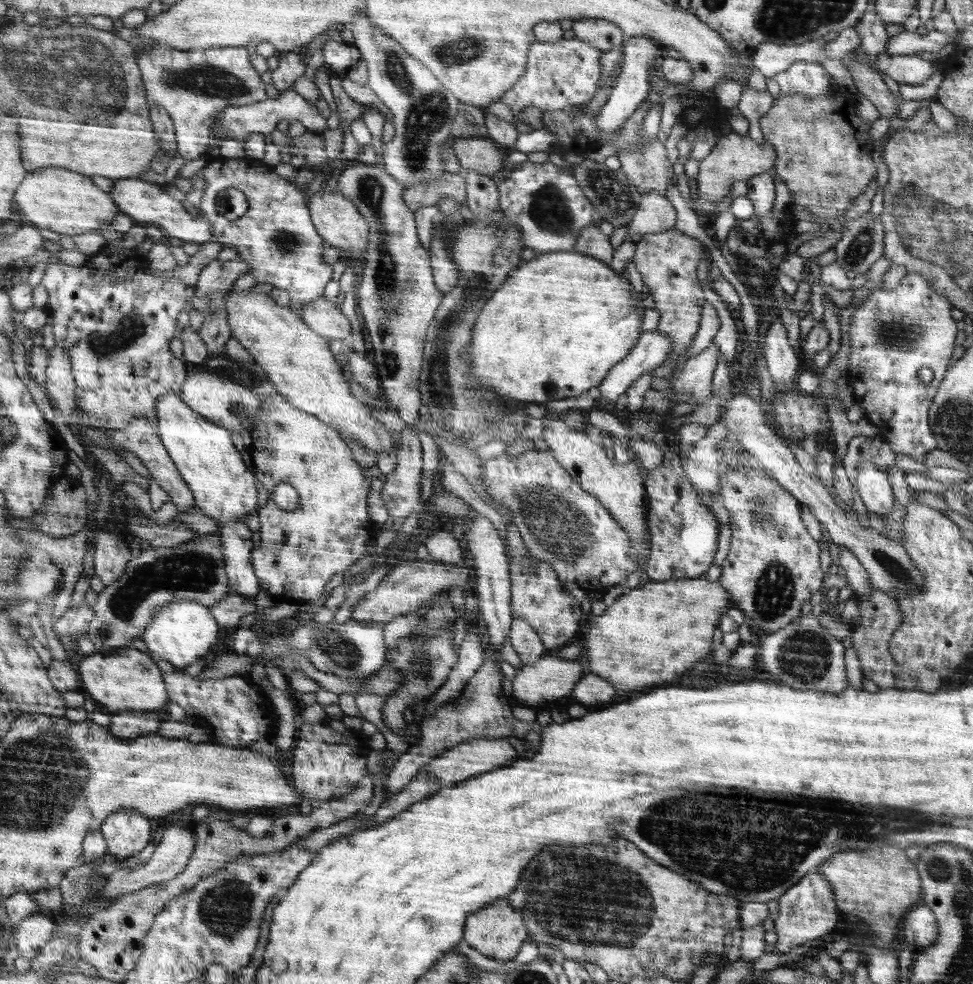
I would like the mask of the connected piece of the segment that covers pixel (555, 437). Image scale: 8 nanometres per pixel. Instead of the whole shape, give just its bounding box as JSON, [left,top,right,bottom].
[543,412,649,563]

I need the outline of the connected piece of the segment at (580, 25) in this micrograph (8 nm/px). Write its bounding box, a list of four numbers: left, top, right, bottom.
[571,18,625,52]

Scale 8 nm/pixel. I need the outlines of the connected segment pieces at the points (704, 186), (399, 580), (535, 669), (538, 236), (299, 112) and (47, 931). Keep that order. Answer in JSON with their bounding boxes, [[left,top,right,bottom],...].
[[689,132,777,214],[351,554,473,624],[512,653,586,704],[497,161,594,254],[211,87,327,159],[16,912,58,961]]

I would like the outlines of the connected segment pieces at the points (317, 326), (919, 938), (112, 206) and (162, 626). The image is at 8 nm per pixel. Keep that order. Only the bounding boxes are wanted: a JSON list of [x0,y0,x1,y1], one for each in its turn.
[[302,298,351,342],[900,903,939,949],[16,167,124,238],[143,600,221,668]]

